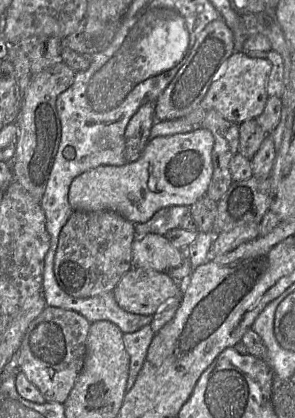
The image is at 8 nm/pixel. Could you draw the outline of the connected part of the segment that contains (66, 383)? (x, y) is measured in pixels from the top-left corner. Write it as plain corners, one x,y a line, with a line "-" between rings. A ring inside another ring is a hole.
50,306
29,325
19,349
19,371
38,388
46,402
66,402
84,365
90,326
81,314

